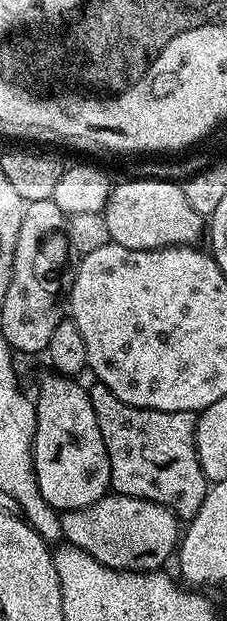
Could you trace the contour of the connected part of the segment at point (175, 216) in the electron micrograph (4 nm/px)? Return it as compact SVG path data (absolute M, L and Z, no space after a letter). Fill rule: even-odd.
M141 179L142 181L122 181L110 190L110 198L104 210L108 223L108 235L111 242L120 247L128 247L132 251L141 249L164 249L168 245L190 245L198 236L203 236L204 219L196 211L192 211L188 199L184 199L181 184L174 179Z

